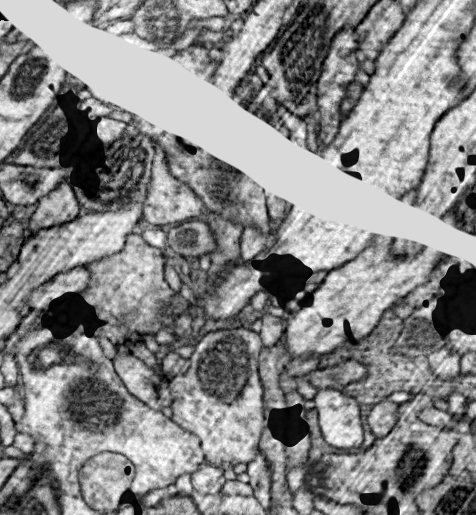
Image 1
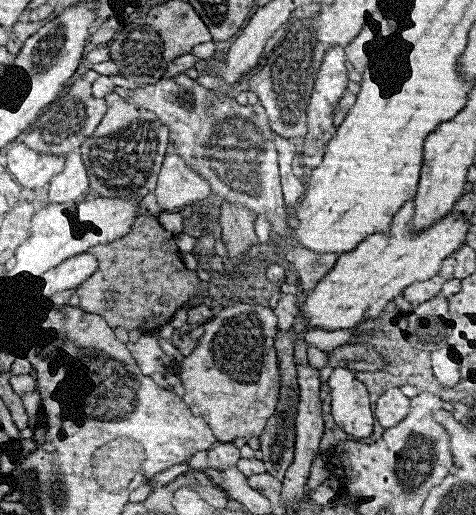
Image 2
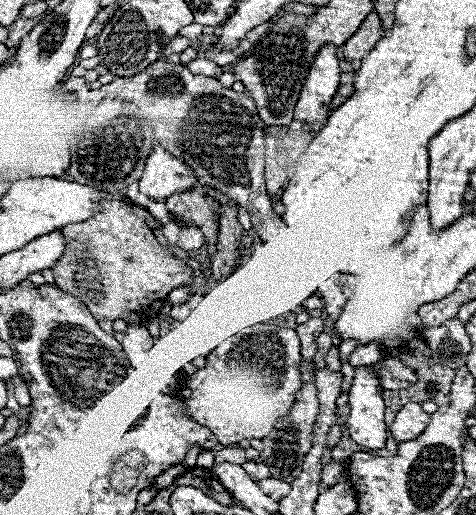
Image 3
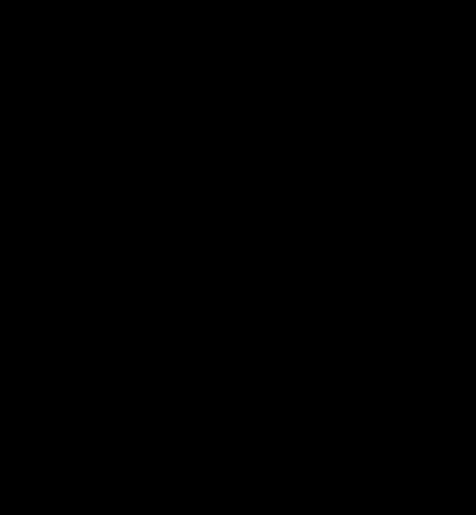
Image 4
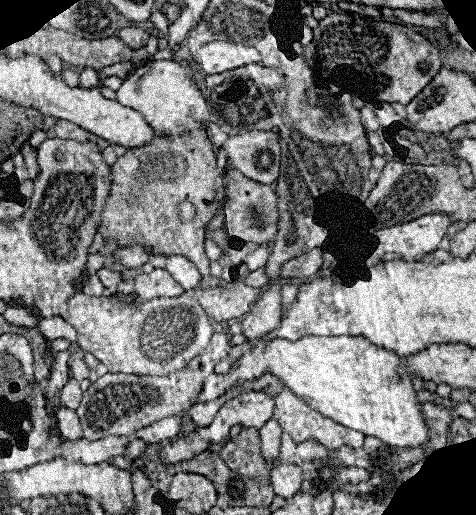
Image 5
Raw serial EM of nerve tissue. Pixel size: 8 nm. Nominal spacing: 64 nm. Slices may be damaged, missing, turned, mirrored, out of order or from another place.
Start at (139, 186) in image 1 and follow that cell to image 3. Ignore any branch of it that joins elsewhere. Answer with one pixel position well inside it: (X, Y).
(109, 147)

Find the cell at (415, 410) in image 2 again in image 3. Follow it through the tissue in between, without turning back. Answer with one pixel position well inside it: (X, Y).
(407, 490)

